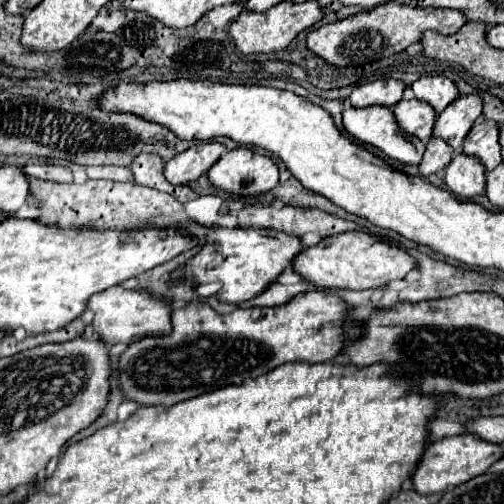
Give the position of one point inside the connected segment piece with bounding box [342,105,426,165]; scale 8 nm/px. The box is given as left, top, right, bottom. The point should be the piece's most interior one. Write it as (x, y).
(377, 126)

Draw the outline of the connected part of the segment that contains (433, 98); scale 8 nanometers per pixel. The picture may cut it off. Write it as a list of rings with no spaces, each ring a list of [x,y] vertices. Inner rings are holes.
[[[424,75],[410,87],[414,95],[430,103],[436,109],[436,113],[442,113],[456,97],[460,97],[456,83],[444,75]]]

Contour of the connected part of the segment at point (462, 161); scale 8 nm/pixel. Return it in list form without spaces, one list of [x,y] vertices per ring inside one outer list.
[[[456,153],[444,173],[444,183],[450,193],[460,199],[472,199],[484,193],[486,169],[476,161],[476,157],[468,157],[466,153]]]

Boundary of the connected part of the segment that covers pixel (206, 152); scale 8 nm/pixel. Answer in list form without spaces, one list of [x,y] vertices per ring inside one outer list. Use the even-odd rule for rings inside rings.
[[[216,141],[190,147],[166,163],[164,175],[172,185],[184,185],[196,181],[204,171],[208,171],[220,159],[224,149],[226,147]]]

